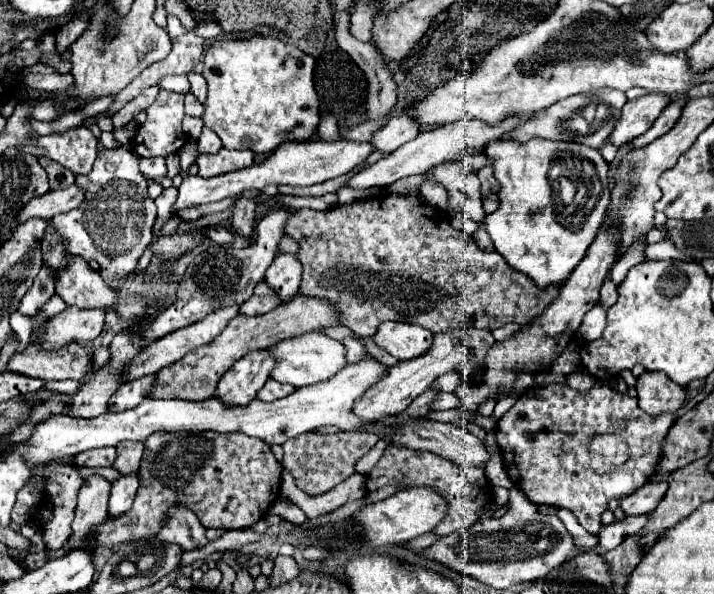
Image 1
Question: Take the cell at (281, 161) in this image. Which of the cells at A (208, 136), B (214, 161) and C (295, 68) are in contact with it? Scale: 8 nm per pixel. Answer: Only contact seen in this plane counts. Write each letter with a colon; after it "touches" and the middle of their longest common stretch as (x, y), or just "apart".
A: apart
B: touches (224, 173)
C: touches (291, 140)

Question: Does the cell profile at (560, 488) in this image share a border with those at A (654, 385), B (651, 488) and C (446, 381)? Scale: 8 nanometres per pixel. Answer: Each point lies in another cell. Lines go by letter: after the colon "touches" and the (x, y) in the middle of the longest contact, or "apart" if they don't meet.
A: touches (648, 413)
B: touches (638, 488)
C: apart

